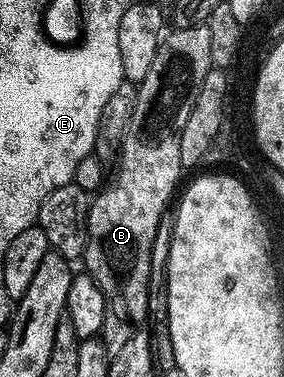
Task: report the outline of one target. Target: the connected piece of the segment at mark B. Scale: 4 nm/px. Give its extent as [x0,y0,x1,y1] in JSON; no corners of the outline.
[81,137,184,356]

